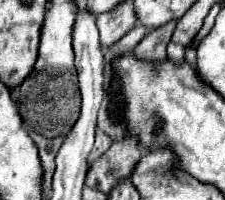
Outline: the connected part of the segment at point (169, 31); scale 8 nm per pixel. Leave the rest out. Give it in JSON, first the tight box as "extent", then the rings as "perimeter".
{"extent":[133,21,177,61],"perimeter":[[[169,21],[169,25],[161,25],[161,29],[151,29],[145,35],[145,39],[133,49],[133,53],[147,61],[161,61],[163,57],[167,57],[165,49],[167,49],[167,43],[171,41],[175,25],[177,21]]]}

